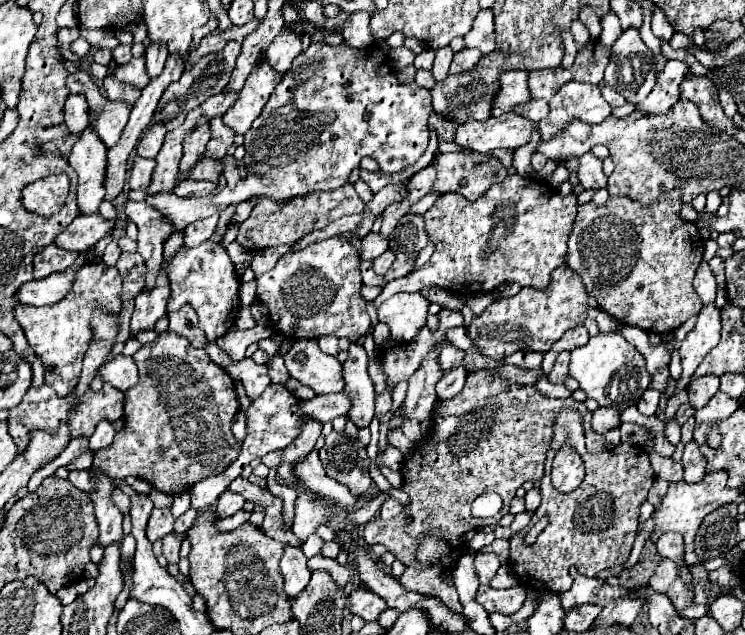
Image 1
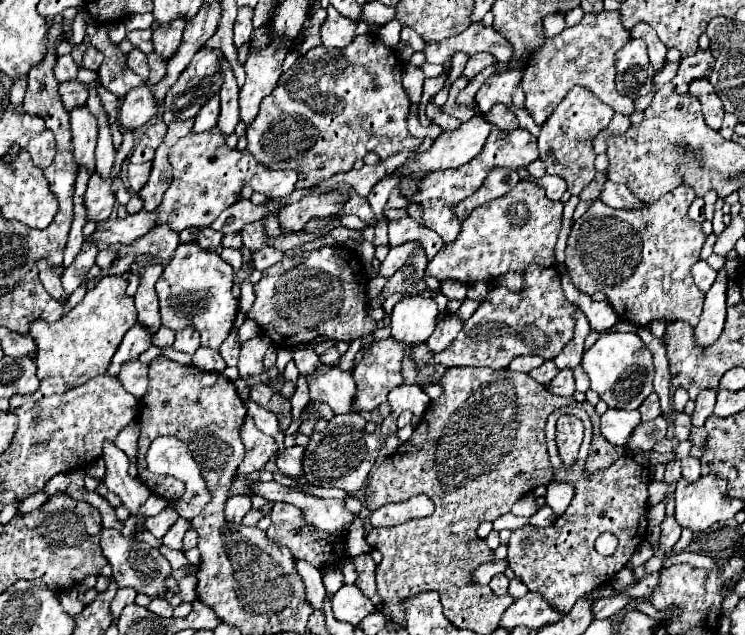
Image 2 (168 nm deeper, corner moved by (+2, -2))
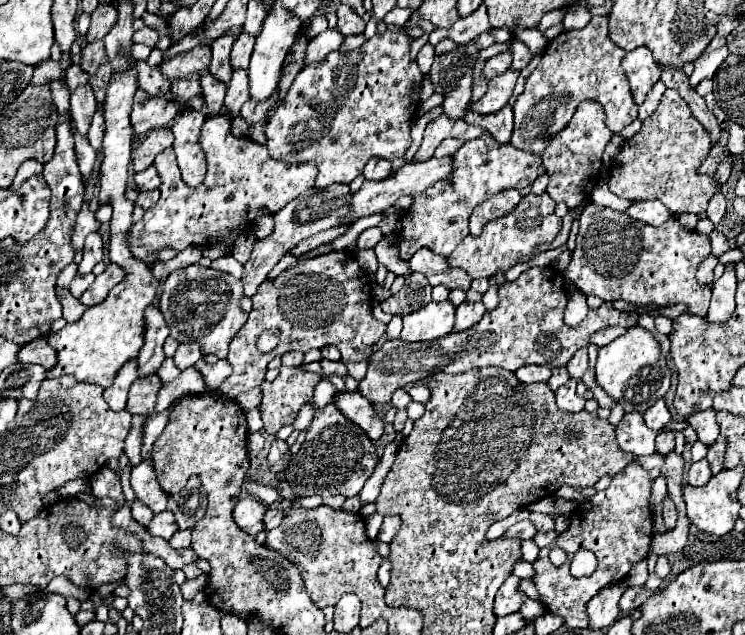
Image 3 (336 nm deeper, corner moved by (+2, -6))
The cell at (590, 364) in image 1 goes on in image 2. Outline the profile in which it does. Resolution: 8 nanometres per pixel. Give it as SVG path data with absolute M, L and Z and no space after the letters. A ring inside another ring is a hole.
M614 332L602 336L592 348L588 348L582 354L580 366L590 378L590 390L598 392L600 400L604 400L608 406L638 410L640 404L646 400L646 396L652 392L652 378L654 378L652 352L646 348L646 344L638 334Z

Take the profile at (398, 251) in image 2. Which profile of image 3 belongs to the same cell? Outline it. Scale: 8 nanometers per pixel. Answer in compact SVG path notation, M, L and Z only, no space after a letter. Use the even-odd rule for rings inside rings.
M420 248L408 262L408 266L414 272L422 272L428 282L432 286L446 286L450 290L460 288L460 290L470 290L470 282L472 278L466 276L466 272L462 272L462 268L450 268L450 264L446 264L448 258L438 256L434 252L430 252L428 248Z

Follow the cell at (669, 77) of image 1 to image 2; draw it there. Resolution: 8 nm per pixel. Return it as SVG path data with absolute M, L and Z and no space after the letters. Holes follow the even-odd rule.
M698 50L696 54L692 54L688 58L682 58L678 74L672 80L674 90L686 94L688 84L696 78L708 78L712 68L714 68L714 58L712 58L710 50Z

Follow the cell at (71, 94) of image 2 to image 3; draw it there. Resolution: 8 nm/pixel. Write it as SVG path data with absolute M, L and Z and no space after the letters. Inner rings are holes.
M70 64L70 68L66 70L66 80L68 80L70 90L74 90L74 88L86 84L86 82L88 82L88 76L86 76L86 72L80 68L80 64Z

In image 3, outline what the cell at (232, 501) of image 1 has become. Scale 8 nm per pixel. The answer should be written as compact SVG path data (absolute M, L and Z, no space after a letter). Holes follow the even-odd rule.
M242 498L236 508L234 508L234 522L248 534L256 536L258 532L264 530L262 524L262 514L266 514L266 506L252 500L252 498Z

